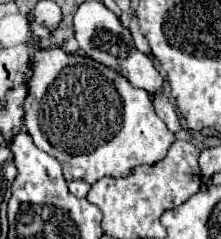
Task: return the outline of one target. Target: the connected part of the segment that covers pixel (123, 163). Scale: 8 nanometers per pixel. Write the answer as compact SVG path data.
M35 48L35 52L31 54L31 62L35 64L35 70L29 82L29 96L23 104L25 126L35 146L39 146L43 152L51 154L61 162L63 176L67 182L85 180L87 184L93 184L103 176L127 178L137 166L151 166L165 158L175 136L155 114L151 96L145 90L131 86L125 76L95 62L93 58L65 54L65 50L61 48Z

